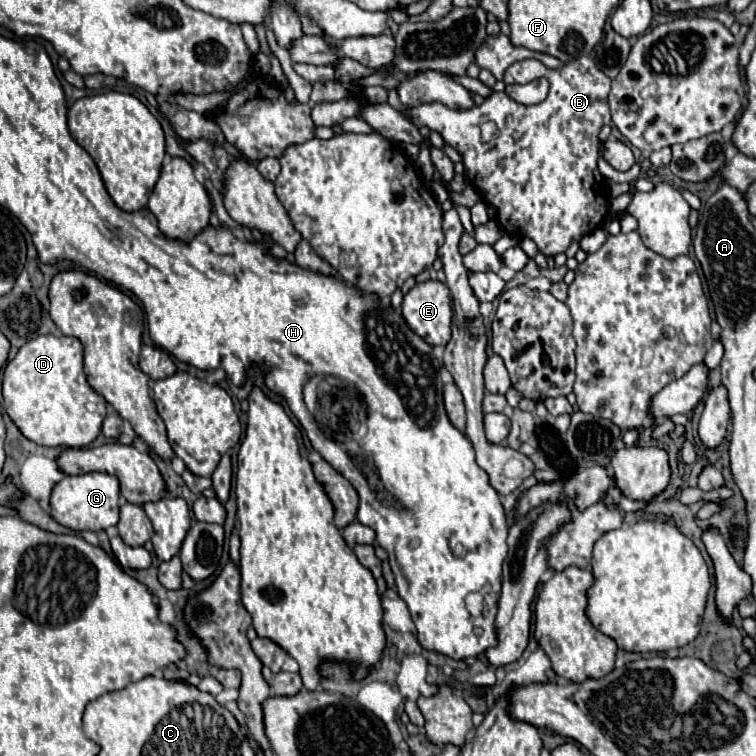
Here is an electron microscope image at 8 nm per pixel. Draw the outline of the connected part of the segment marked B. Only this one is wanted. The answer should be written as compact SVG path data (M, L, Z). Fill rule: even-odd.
M576 58L562 70L552 70L550 94L544 102L534 106L522 106L514 102L506 92L494 92L482 106L472 110L452 110L440 102L430 102L406 108L404 112L416 128L428 126L430 130L436 130L446 144L454 146L462 154L466 178L482 194L484 202L496 208L496 218L504 232L516 238L528 236L536 242L540 252L546 256L556 256L558 252L564 252L570 242L580 240L588 232L602 226L608 214L604 178L602 174L600 180L594 176L596 160L602 154L598 132L604 124L610 124L610 108L606 100L608 92L610 78L604 76L596 64L592 64L592 58ZM486 122L494 122L498 128L498 134L490 142L482 142L480 138L480 126Z

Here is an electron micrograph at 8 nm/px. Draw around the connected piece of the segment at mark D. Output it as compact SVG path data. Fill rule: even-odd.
M38 336L6 364L2 378L4 410L18 430L40 446L84 448L102 432L108 402L96 394L84 374L82 344L72 336Z

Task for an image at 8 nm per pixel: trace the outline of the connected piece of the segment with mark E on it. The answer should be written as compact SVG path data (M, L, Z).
M438 280L416 284L402 302L402 316L422 340L430 346L446 346L450 340L450 292Z

